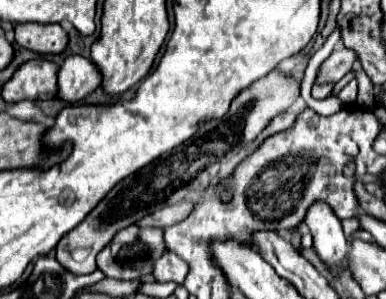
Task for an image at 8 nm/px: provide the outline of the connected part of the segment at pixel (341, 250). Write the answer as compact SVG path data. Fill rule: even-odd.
M314 201L304 217L304 223L314 237L314 249L318 251L320 259L328 263L334 273L340 271L340 263L348 255L348 241L332 207L324 201Z

